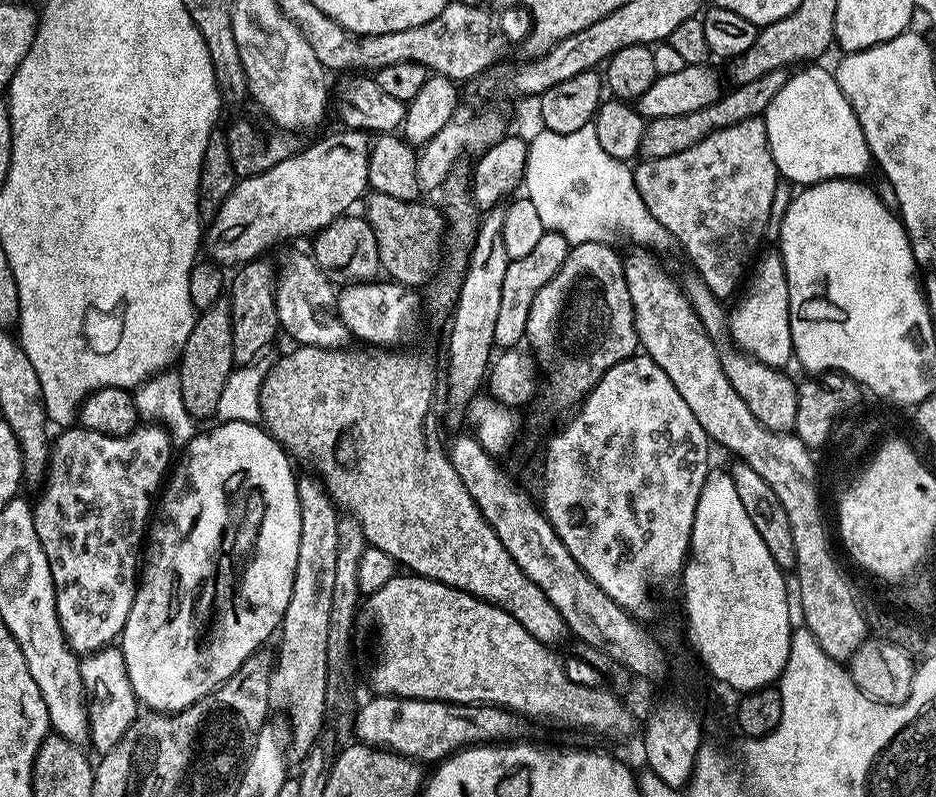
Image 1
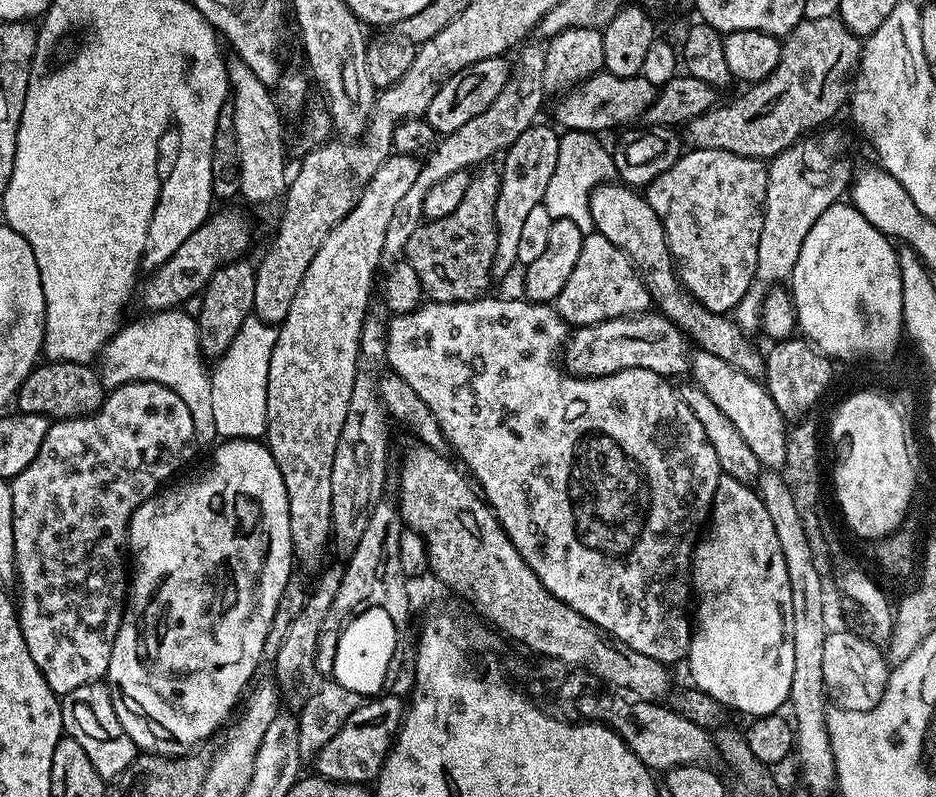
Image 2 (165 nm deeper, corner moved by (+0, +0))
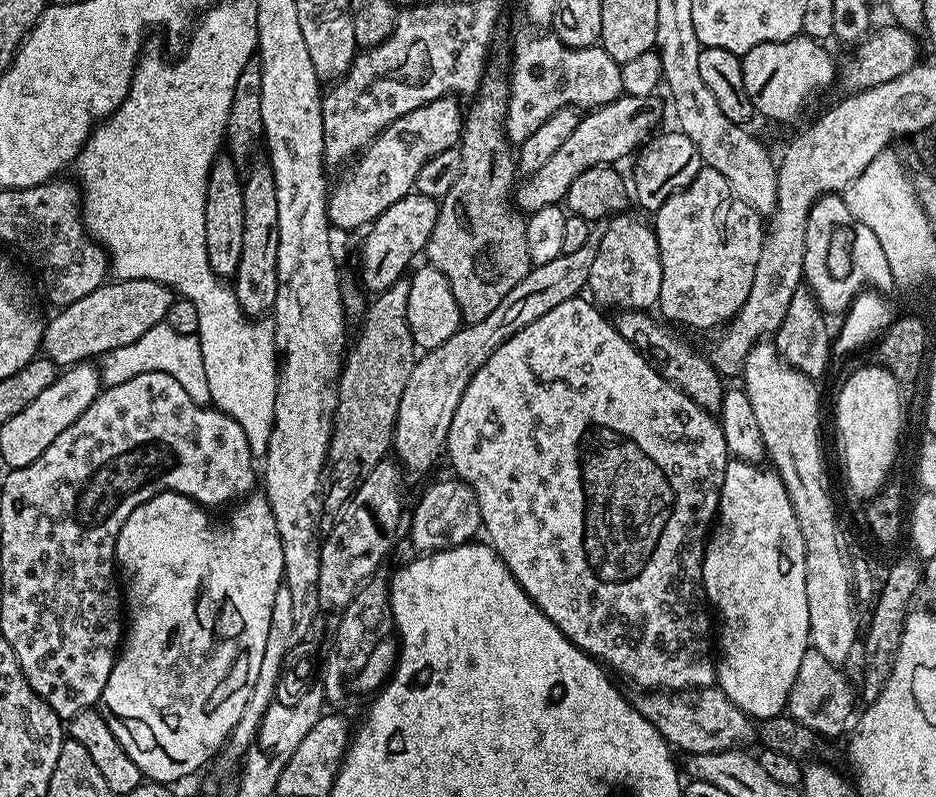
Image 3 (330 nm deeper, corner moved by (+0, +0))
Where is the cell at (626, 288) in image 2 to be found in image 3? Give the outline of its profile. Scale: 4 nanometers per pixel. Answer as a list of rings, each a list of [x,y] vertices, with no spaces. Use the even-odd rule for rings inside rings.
[[[616,214],[609,219],[609,230],[602,234],[601,245],[589,268],[587,291],[597,305],[613,304],[613,309],[652,310],[660,303],[662,262],[656,233],[629,214]]]

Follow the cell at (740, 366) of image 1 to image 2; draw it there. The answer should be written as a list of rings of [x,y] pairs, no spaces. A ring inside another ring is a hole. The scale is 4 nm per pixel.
[[[605,182],[592,189],[589,206],[595,231],[630,257],[661,315],[674,322],[687,339],[693,339],[701,351],[722,358],[750,377],[761,379],[764,376],[765,355],[750,342],[751,337],[742,331],[735,319],[706,309],[683,288],[661,219],[639,191],[620,182]]]

